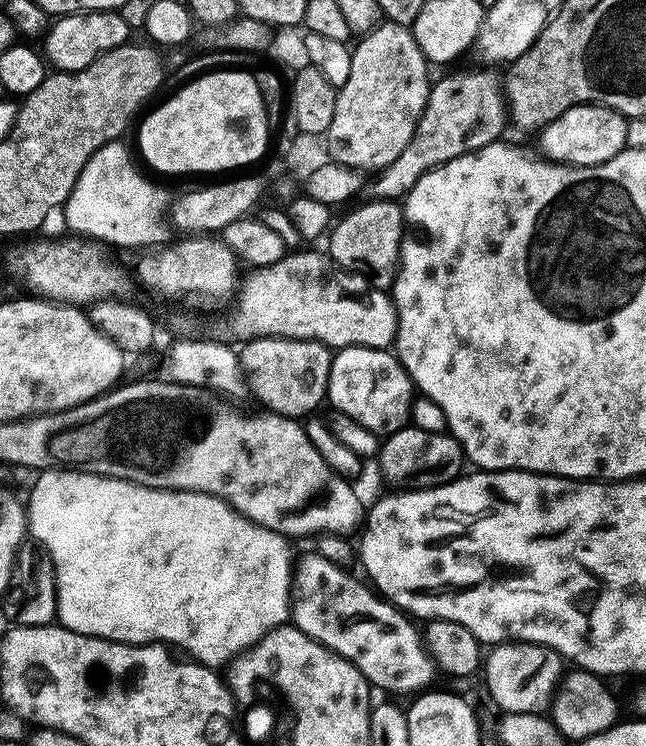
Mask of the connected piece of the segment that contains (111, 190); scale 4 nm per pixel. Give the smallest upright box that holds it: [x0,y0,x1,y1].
[62,142,169,248]

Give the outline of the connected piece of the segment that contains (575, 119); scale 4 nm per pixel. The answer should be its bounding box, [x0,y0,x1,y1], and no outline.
[539,104,628,166]

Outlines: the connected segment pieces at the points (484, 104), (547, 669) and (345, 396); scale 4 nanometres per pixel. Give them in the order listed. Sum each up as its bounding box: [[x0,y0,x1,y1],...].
[[366,68,510,201],[482,642,566,714],[327,348,413,434]]

